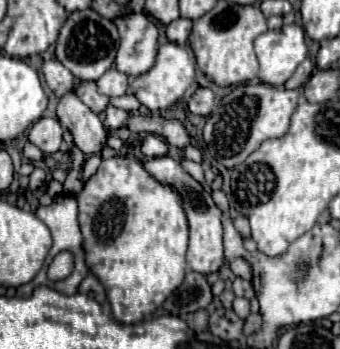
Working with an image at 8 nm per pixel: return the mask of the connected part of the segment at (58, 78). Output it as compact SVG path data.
M46 60L42 64L42 72L46 78L46 84L56 96L64 96L66 92L74 90L74 76L70 70L66 70L58 60Z

